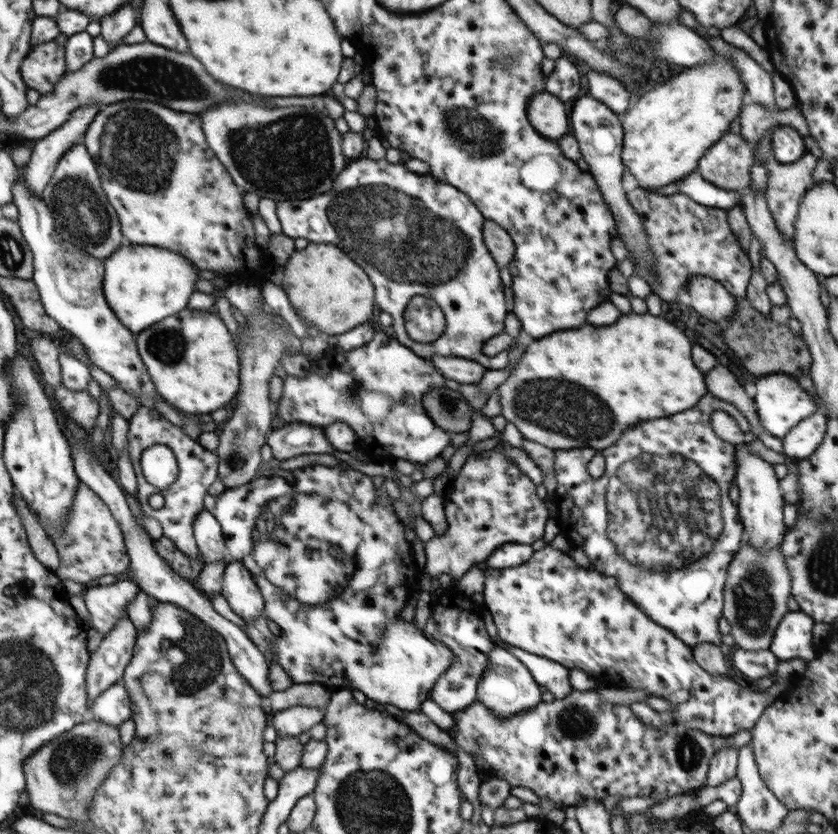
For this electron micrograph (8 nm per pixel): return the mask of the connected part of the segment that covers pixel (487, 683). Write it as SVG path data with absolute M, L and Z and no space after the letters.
M497 645L490 651L487 669L484 670L480 688L477 689L477 702L481 702L493 714L507 718L534 708L540 704L541 696L540 685L534 681L530 670L523 662L501 646Z

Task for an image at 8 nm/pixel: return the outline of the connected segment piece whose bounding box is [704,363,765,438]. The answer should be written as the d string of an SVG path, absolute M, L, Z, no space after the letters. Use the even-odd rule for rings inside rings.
M719 363L712 370L704 372L704 374L708 393L734 405L742 415L746 416L751 428L750 437L755 438L762 435L765 430L760 420L758 420L754 400L748 396L744 385L738 381L734 373Z

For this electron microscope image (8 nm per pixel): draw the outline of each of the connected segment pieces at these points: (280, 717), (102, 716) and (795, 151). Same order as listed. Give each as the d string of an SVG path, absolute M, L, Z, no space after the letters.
M293 706L278 711L273 717L274 728L279 736L290 734L298 737L323 720L325 706Z
M119 682L93 700L85 721L99 720L119 727L129 718L131 718L130 697L126 687Z
M781 125L773 129L767 138L767 144L776 160L782 164L796 162L806 153L803 136L790 125Z

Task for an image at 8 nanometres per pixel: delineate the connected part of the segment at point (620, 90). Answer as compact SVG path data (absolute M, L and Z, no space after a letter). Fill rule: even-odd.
M588 72L589 95L603 102L610 110L622 116L628 110L630 92L624 83L605 72Z

